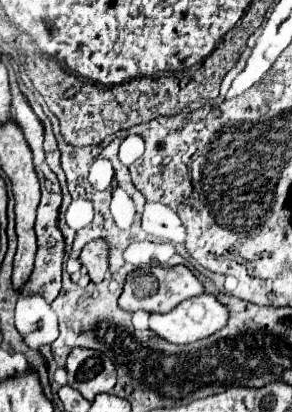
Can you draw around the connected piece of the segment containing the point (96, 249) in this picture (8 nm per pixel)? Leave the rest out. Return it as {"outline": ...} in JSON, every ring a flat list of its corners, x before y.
{"outline":[[98,238,84,246,80,260,82,260,82,266,88,270,88,276,92,282,102,282,106,278,108,258,110,258,110,246,104,238]]}

